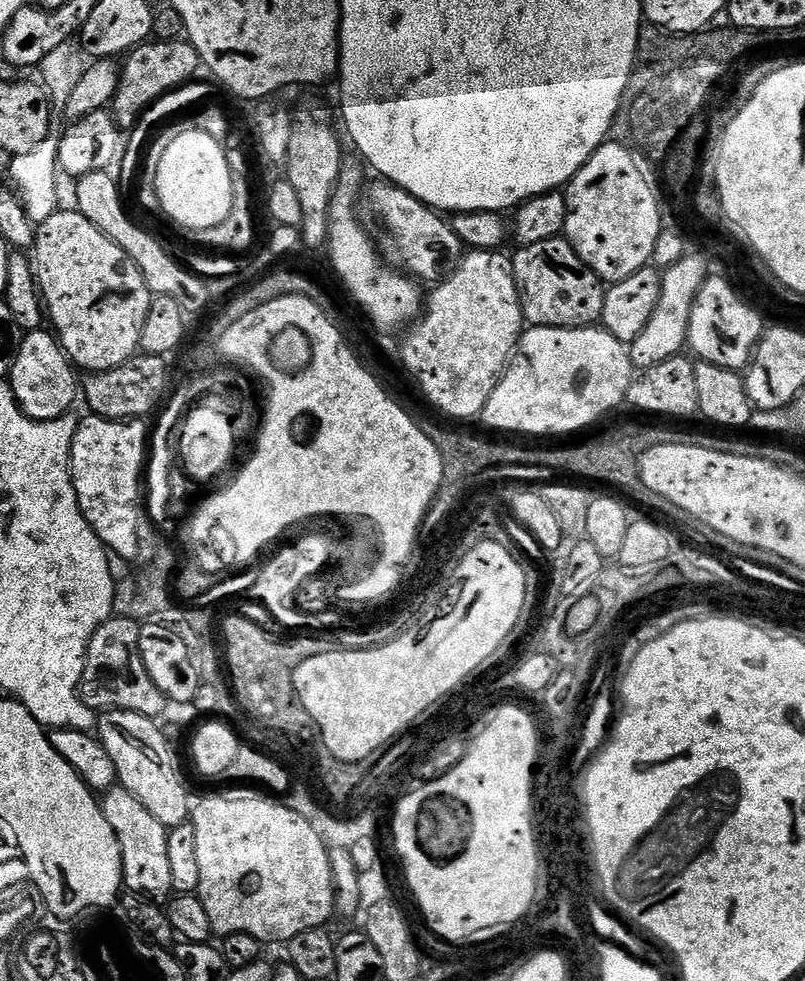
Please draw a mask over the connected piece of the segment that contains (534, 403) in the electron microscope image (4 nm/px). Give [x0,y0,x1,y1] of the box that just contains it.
[482,326,634,436]

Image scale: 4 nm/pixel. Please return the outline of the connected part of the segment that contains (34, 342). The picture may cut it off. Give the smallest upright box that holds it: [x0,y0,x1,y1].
[10,330,78,420]

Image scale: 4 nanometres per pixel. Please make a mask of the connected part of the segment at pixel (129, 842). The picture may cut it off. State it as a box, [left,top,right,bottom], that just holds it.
[102,787,174,902]

